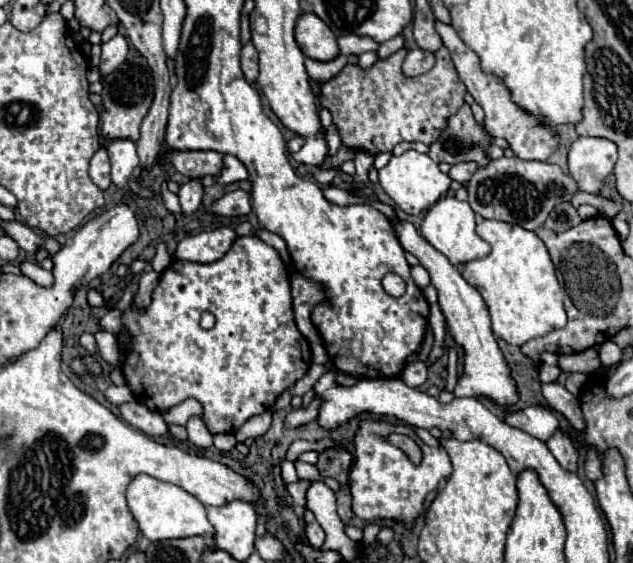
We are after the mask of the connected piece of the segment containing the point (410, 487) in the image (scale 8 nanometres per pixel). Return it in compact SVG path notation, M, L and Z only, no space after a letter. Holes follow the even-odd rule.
M362 420L354 436L354 460L350 466L350 494L352 494L352 512L366 520L396 520L406 528L412 528L418 516L424 512L426 498L440 488L446 476L452 474L450 456L442 446L426 446L414 432L412 426L392 424L386 420ZM398 432L416 440L422 448L422 462L414 466L408 456L384 440L386 434Z

